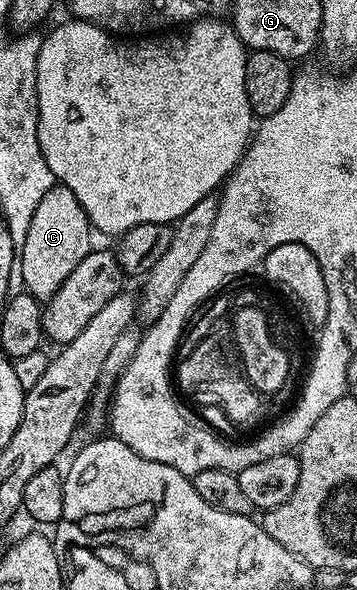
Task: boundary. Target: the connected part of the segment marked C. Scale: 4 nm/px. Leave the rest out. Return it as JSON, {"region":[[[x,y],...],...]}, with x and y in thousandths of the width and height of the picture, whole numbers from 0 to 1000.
{"region":[[[174,312],[146,315],[98,347],[70,414],[53,420],[53,471],[70,481],[67,490],[120,512],[146,505],[193,463],[255,429],[255,397],[261,385],[204,322]]]}

